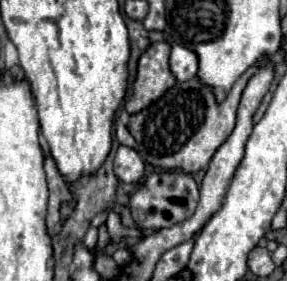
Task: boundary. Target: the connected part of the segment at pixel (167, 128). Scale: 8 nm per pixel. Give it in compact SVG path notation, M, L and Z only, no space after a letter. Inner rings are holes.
M261 60L261 64L257 64L255 68L251 68L251 72L245 72L233 84L223 104L215 104L215 96L211 96L211 90L203 88L203 84L199 84L199 80L193 78L189 82L177 82L175 88L171 88L161 100L141 110L139 114L131 116L127 128L137 140L139 154L143 154L143 160L155 168L163 168L163 170L179 168L187 174L195 174L201 168L207 168L215 150L227 140L227 136L235 128L237 106L247 80L263 64L265 60Z

